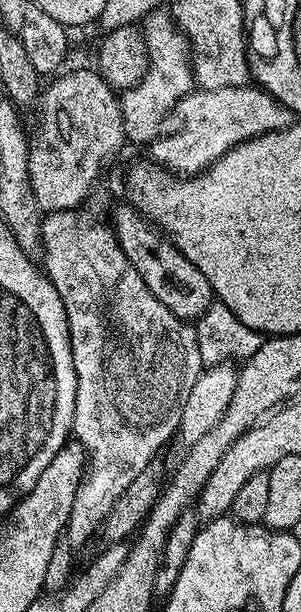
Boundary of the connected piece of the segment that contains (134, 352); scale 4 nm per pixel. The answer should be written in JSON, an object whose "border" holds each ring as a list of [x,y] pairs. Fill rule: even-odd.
{"border":[[[87,209],[52,210],[42,219],[40,228],[40,240],[42,242],[41,266],[47,275],[47,279],[57,288],[57,292],[61,296],[61,302],[65,304],[65,316],[69,324],[71,351],[73,352],[73,368],[77,372],[77,400],[73,408],[71,429],[74,437],[83,445],[85,451],[85,473],[83,481],[79,483],[77,488],[77,496],[73,496],[73,508],[69,512],[69,520],[65,531],[75,548],[81,548],[94,534],[96,537],[100,533],[105,516],[109,516],[109,508],[113,508],[113,504],[117,504],[117,496],[121,496],[121,492],[125,492],[125,488],[129,488],[129,484],[133,484],[133,480],[137,480],[137,476],[141,476],[141,472],[145,472],[145,468],[150,462],[156,461],[158,454],[155,453],[170,438],[174,439],[176,437],[185,400],[189,396],[193,384],[197,384],[200,374],[205,369],[201,360],[201,353],[197,348],[194,325],[189,322],[182,322],[177,316],[173,316],[173,312],[169,312],[169,308],[165,308],[165,304],[161,304],[161,300],[157,300],[157,296],[153,296],[153,292],[149,292],[149,287],[145,285],[145,280],[141,280],[137,268],[133,268],[129,256],[125,256],[114,229],[108,223],[106,226],[99,219],[97,211]]]}

